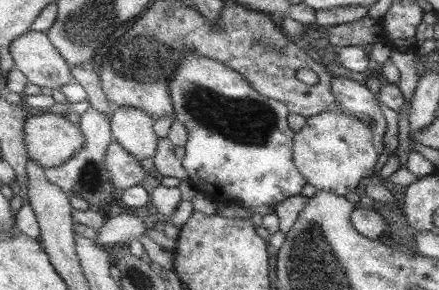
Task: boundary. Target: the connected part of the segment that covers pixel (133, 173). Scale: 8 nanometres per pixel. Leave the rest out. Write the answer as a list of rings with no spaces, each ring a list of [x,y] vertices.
[[[115,139],[108,150],[106,164],[116,188],[134,188],[144,179],[145,171],[139,159],[129,154]]]

